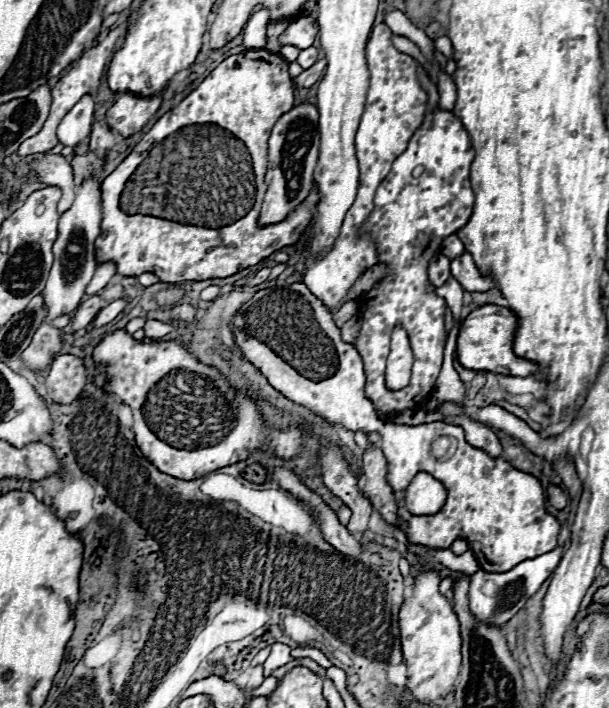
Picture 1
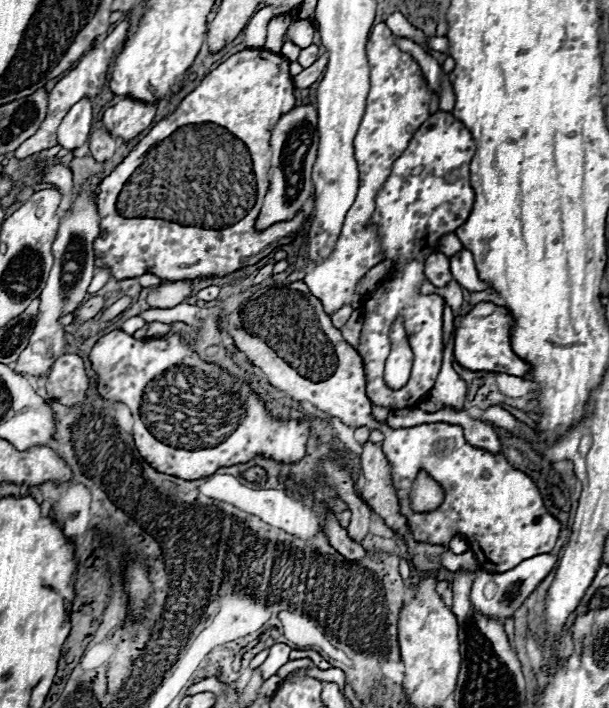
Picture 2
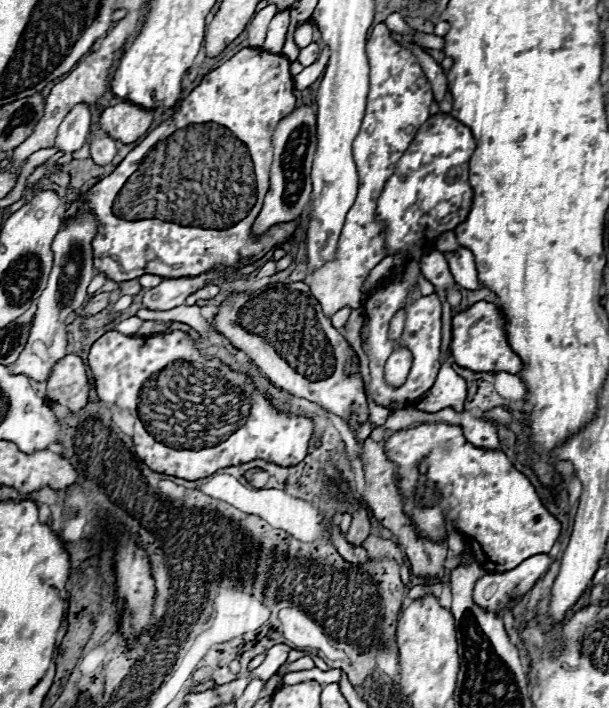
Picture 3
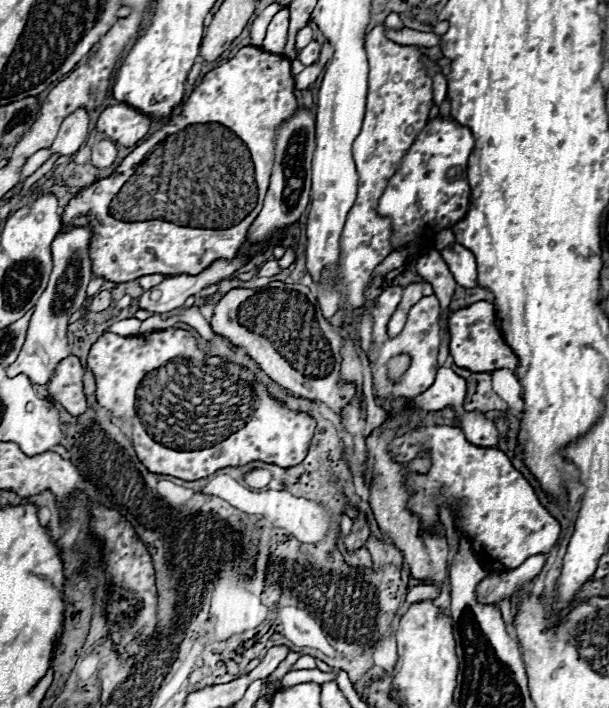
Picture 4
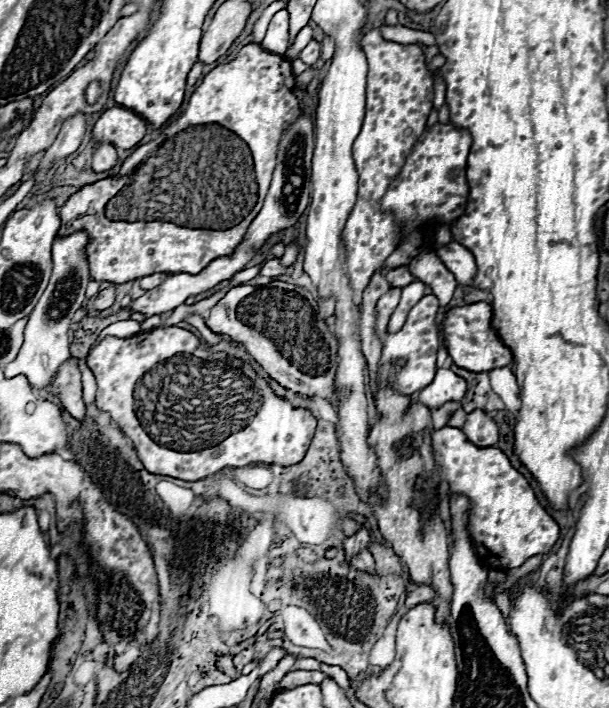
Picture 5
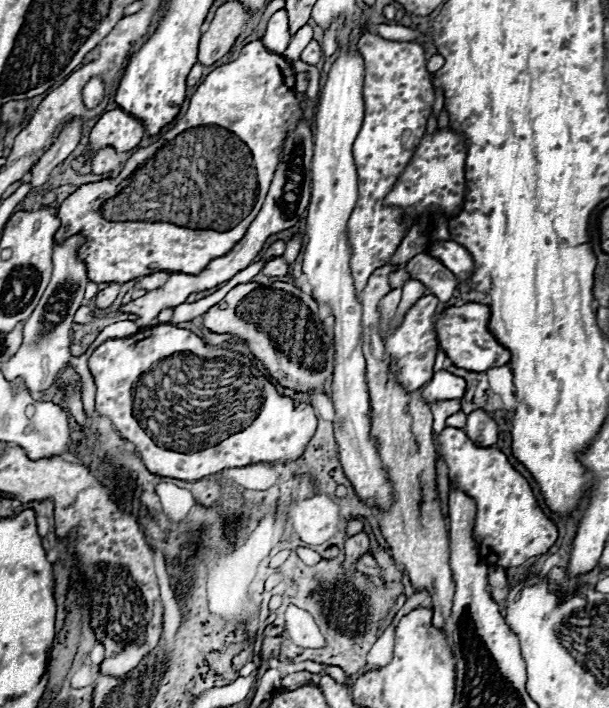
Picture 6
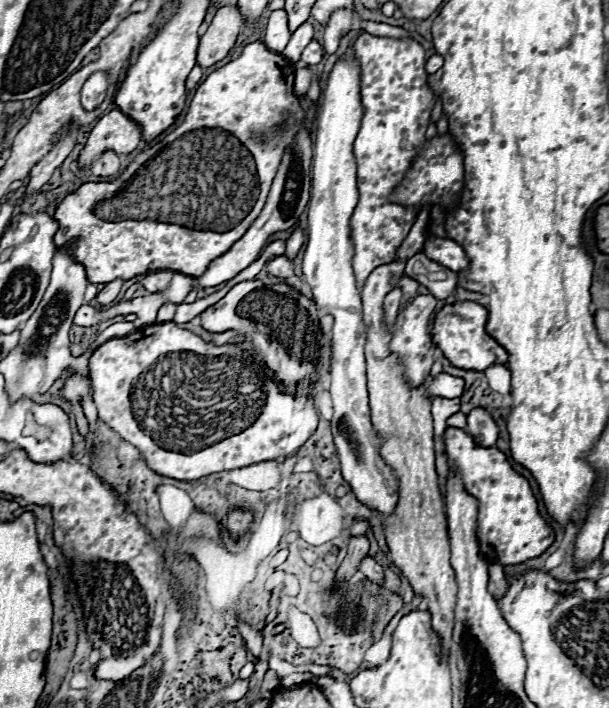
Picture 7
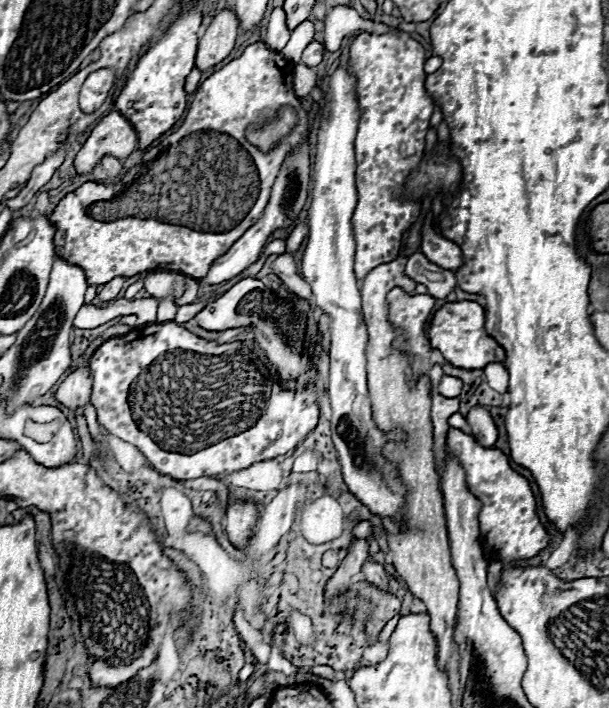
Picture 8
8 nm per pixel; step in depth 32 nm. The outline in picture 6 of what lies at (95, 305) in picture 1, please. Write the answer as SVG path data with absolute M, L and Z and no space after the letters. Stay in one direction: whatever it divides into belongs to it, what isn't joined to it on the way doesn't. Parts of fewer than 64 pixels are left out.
M110 282L104 290L98 292L98 296L96 296L96 306L98 306L98 308L108 308L108 306L116 300L118 290L120 290L120 282Z

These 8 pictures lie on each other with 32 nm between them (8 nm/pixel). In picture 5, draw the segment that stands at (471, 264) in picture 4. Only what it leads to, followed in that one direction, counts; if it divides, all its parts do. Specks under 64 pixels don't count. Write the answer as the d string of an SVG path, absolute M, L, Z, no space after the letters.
M450 242L446 246L440 246L434 250L436 256L446 264L446 268L456 276L458 284L472 284L472 278L476 274L476 264L474 264L474 256L460 246L458 242Z

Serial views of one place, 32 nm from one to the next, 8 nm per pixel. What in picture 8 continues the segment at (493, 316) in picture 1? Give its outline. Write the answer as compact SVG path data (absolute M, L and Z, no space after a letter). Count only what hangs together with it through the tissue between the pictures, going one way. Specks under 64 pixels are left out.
M452 302L444 304L430 320L428 326L428 338L430 346L434 350L440 350L442 356L456 368L466 370L482 370L490 362L502 362L504 350L498 346L498 342L484 332L484 308L476 302Z

